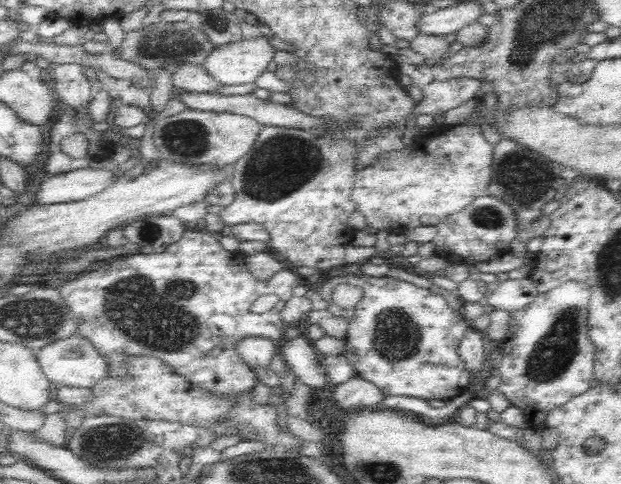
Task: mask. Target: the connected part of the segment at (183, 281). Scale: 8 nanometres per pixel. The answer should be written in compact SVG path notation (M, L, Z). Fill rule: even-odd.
M206 230L186 232L180 242L170 244L162 252L126 255L82 272L78 278L60 286L60 295L70 309L70 315L76 319L76 334L88 339L106 360L107 374L122 377L125 374L122 360L145 354L163 360L176 373L192 381L192 386L202 386L202 389L224 397L225 394L251 392L258 383L256 374L236 351L238 340L246 336L266 336L278 346L286 328L280 312L288 298L292 298L292 290L303 283L305 280L286 265L272 280L256 280L248 272L244 258L223 249L220 241ZM264 294L276 294L280 300L266 312L253 312L252 304Z

